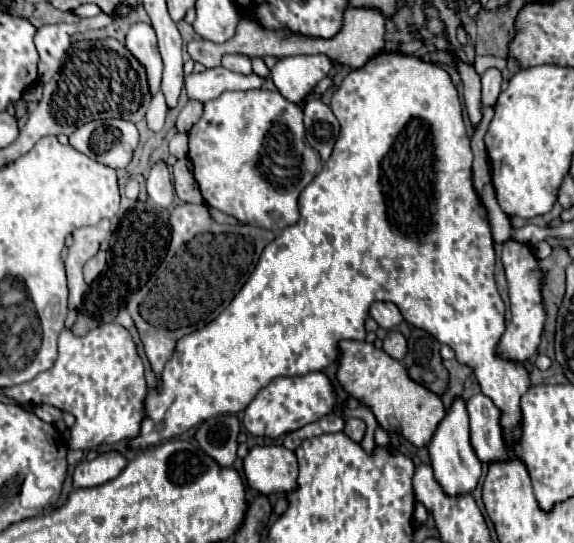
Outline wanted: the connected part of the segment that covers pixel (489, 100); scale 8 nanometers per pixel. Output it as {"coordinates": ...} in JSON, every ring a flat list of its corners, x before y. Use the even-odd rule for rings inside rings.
{"coordinates":[[490,68,482,74,482,104,484,106,494,106,500,94,500,84,502,84,502,74,498,68]]}

